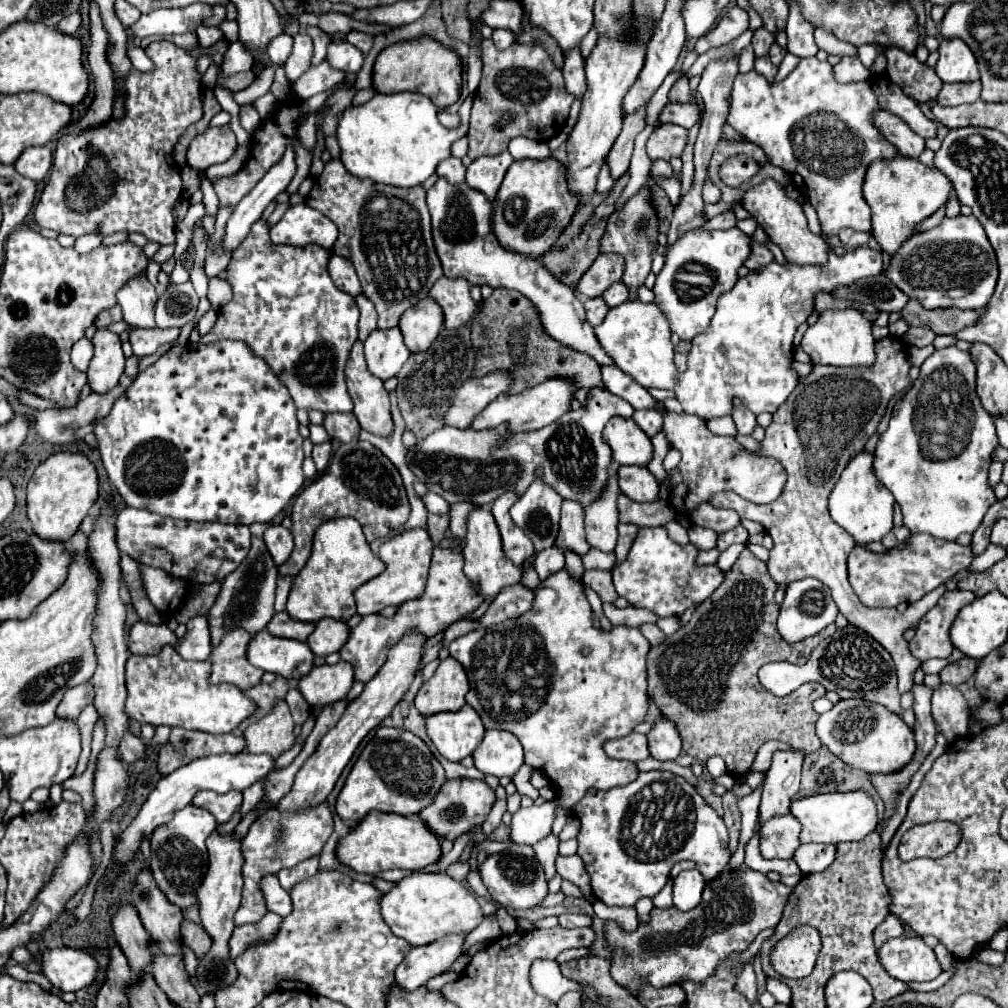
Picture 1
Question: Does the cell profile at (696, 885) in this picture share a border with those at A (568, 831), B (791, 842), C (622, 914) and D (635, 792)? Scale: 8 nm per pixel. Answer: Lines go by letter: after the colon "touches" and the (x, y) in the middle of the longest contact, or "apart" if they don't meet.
A: apart
B: apart
C: apart
D: touches (702, 875)

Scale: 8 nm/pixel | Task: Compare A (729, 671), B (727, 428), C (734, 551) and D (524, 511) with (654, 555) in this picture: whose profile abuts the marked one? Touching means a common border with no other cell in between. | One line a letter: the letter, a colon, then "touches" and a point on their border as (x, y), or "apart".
A: touches (714, 591)
B: apart
C: touches (719, 568)
D: apart

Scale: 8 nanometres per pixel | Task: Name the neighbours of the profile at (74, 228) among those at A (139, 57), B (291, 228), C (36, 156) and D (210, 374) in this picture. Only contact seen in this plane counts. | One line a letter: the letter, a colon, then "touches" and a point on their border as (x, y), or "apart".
A: touches (149, 59)
B: apart
C: touches (51, 164)
D: apart

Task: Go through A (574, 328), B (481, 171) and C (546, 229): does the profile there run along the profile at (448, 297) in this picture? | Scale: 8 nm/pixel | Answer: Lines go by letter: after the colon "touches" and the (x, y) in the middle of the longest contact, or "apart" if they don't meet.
A: touches (458, 277)
B: apart
C: apart

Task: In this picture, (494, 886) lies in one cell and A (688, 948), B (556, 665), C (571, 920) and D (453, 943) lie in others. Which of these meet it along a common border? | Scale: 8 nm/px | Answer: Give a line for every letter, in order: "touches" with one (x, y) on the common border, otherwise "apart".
A: apart
B: touches (524, 843)
C: apart
D: apart

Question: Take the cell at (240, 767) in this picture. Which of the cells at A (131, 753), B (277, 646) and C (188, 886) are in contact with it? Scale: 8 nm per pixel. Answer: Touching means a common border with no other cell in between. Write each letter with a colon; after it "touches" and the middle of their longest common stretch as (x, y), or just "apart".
A: apart
B: apart
C: touches (169, 820)

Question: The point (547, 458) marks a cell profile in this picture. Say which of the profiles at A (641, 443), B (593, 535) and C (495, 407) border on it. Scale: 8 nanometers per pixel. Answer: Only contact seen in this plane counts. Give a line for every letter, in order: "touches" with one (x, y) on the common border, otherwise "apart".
A: touches (604, 437)
B: touches (603, 486)
C: touches (542, 427)

